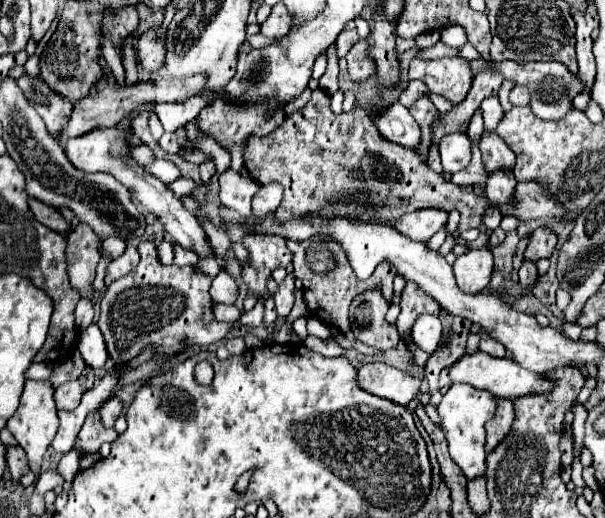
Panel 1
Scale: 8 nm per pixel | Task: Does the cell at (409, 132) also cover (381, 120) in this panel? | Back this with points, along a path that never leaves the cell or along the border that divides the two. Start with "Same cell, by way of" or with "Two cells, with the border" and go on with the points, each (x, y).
Same cell, by way of (402, 116)

